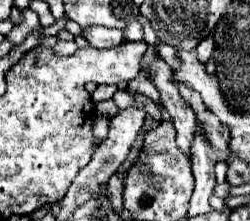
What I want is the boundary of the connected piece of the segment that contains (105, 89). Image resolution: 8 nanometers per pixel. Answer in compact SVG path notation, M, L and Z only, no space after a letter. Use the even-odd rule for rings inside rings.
M116 84L112 85L99 85L92 93L92 100L94 103L101 102L103 100L112 98L113 94L117 91Z

